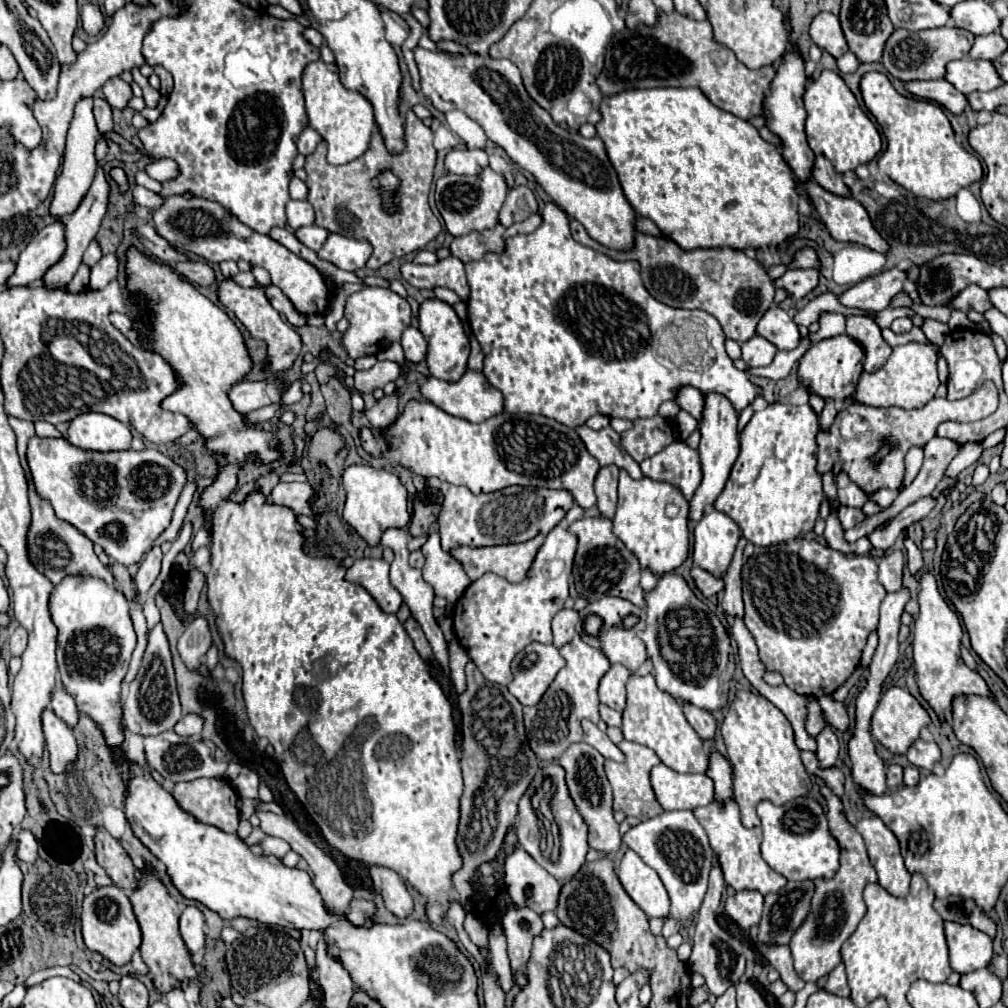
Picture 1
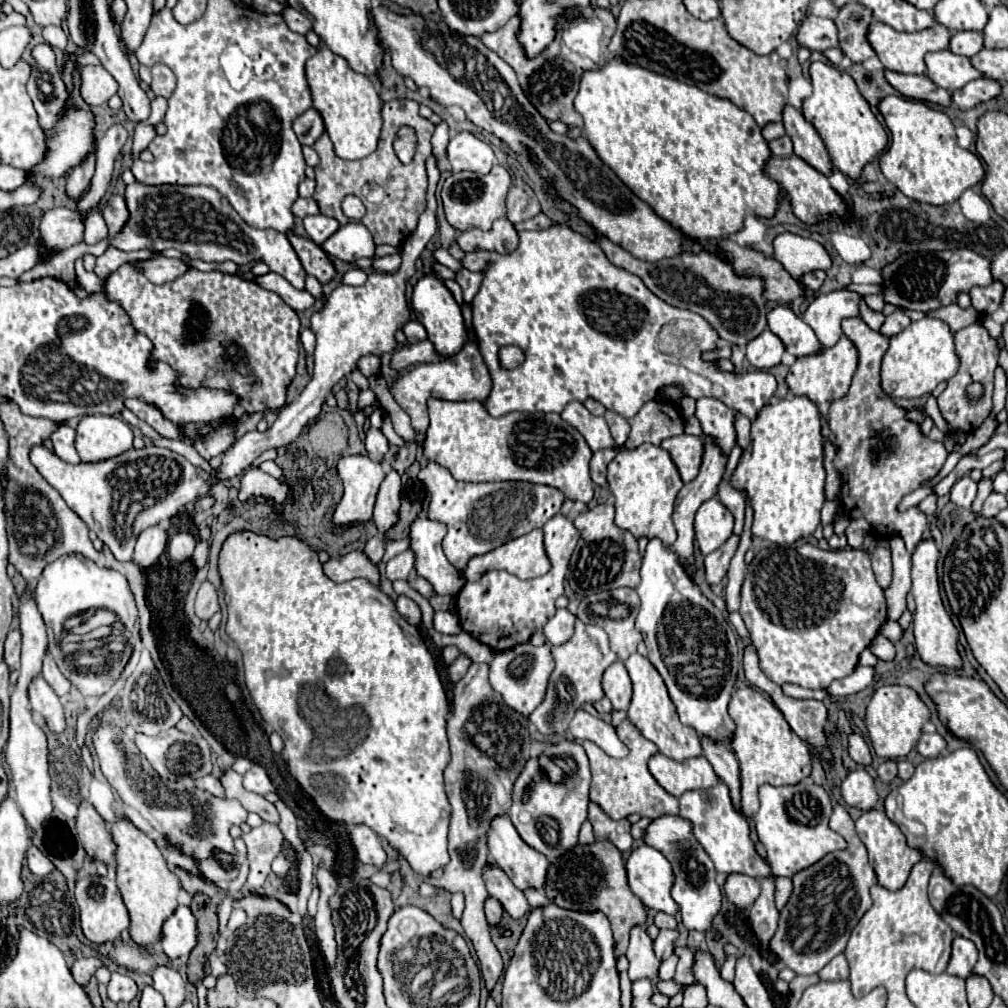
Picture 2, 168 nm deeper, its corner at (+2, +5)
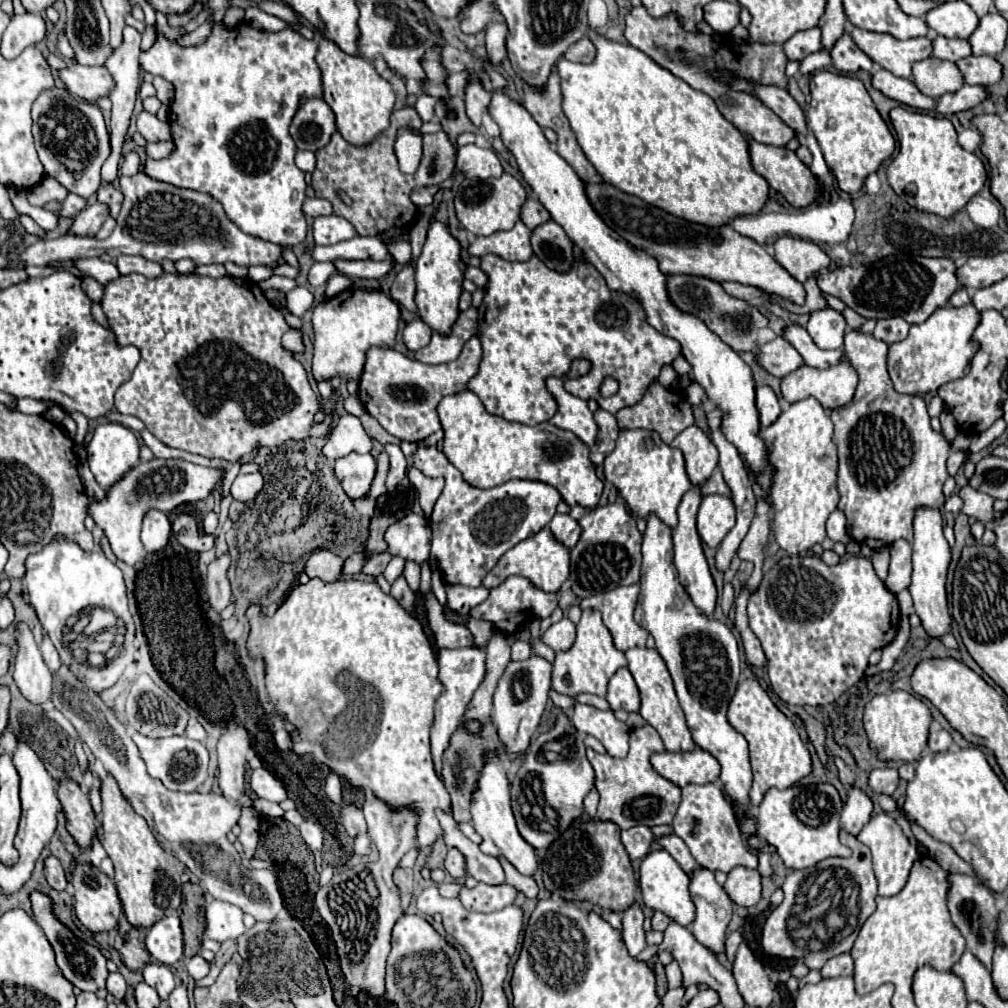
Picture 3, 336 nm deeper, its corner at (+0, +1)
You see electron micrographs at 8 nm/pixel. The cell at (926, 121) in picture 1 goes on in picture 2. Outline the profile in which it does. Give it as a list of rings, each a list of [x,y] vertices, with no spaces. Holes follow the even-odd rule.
[[[899,95],[883,97],[877,107],[891,131],[891,145],[881,155],[879,165],[883,175],[901,193],[923,203],[943,205],[959,199],[965,189],[983,179],[985,169],[979,157],[969,149],[957,147],[953,123],[945,113],[931,109],[923,101],[903,99]]]

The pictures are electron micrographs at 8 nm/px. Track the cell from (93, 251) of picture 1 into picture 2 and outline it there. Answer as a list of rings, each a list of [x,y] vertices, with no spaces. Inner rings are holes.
[[[95,209],[95,211],[87,217],[87,221],[85,221],[85,237],[83,237],[83,241],[85,241],[87,245],[95,245],[95,243],[99,243],[103,237],[107,237],[107,225],[105,225],[99,209]]]

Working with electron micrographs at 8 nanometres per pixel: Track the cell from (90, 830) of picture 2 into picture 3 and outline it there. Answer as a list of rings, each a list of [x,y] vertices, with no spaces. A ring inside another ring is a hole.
[[[63,777],[59,781],[57,797],[59,797],[65,817],[67,817],[67,831],[73,835],[73,839],[83,849],[91,847],[97,827],[95,827],[95,813],[91,809],[87,793],[83,793],[81,787],[73,779]]]

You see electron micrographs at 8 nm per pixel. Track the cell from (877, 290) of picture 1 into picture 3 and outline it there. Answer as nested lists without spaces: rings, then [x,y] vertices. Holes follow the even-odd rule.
[[[821,309],[811,313],[811,319],[807,323],[807,331],[811,339],[821,349],[841,349],[845,327],[847,323],[843,315],[833,309]]]

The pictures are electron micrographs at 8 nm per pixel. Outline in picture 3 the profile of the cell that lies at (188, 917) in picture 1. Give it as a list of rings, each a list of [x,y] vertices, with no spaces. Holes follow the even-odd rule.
[[[169,915],[155,921],[145,935],[149,955],[165,965],[173,965],[183,957],[183,933],[179,915]]]

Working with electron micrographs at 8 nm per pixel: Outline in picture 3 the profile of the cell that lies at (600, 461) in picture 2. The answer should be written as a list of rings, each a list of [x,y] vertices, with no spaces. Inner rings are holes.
[[[597,409],[595,413],[595,423],[599,427],[599,433],[597,433],[597,441],[595,445],[591,447],[591,461],[595,465],[601,465],[603,459],[613,451],[615,447],[615,441],[617,441],[617,435],[619,435],[619,427],[617,427],[617,421],[615,417],[609,413],[609,411],[603,411],[603,409]]]

